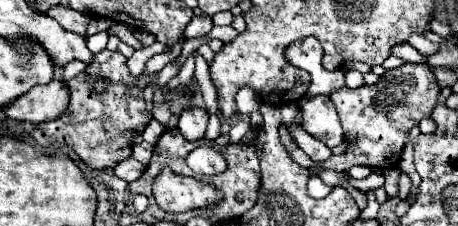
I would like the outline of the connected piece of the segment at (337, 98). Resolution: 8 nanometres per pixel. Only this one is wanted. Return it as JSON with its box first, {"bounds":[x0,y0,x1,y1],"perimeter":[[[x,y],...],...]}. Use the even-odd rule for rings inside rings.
{"bounds":[317,64,439,172],"perimeter":[[[405,64],[401,68],[395,70],[387,70],[379,82],[375,86],[361,86],[357,90],[349,90],[349,88],[341,88],[337,92],[331,94],[331,100],[335,104],[335,110],[341,118],[343,130],[355,130],[357,132],[357,142],[347,146],[347,152],[341,156],[331,156],[327,162],[317,164],[319,168],[331,168],[337,172],[345,172],[351,166],[369,166],[369,168],[393,168],[399,164],[401,160],[401,150],[405,144],[405,136],[407,132],[417,126],[421,122],[421,118],[431,116],[435,104],[437,104],[437,96],[439,96],[439,88],[437,82],[433,80],[433,70],[427,64]]]}

